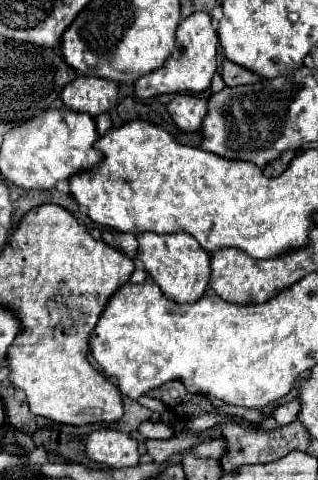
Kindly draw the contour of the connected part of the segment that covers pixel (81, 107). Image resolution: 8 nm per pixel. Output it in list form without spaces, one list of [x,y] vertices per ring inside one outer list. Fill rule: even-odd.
[[[91,76],[75,78],[73,84],[67,84],[61,92],[61,100],[67,108],[75,112],[85,112],[93,118],[109,112],[117,104],[117,96],[119,90],[113,80]]]

